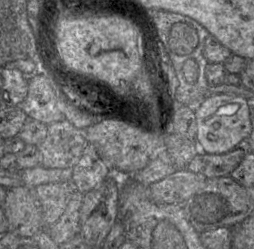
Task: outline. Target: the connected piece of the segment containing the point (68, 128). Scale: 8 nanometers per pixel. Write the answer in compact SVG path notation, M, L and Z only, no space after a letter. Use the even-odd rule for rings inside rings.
M67 120L48 125L47 136L38 146L41 166L50 169L73 168L85 148L84 131Z

